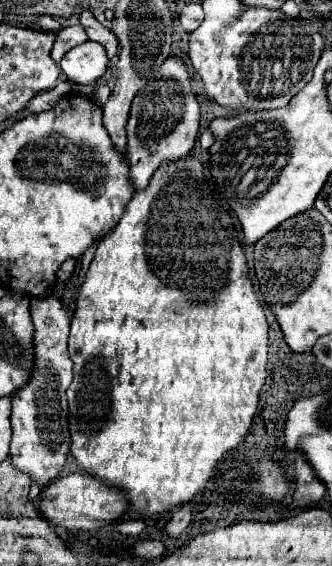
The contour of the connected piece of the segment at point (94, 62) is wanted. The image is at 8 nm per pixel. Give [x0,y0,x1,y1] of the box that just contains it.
[60,40,108,86]

